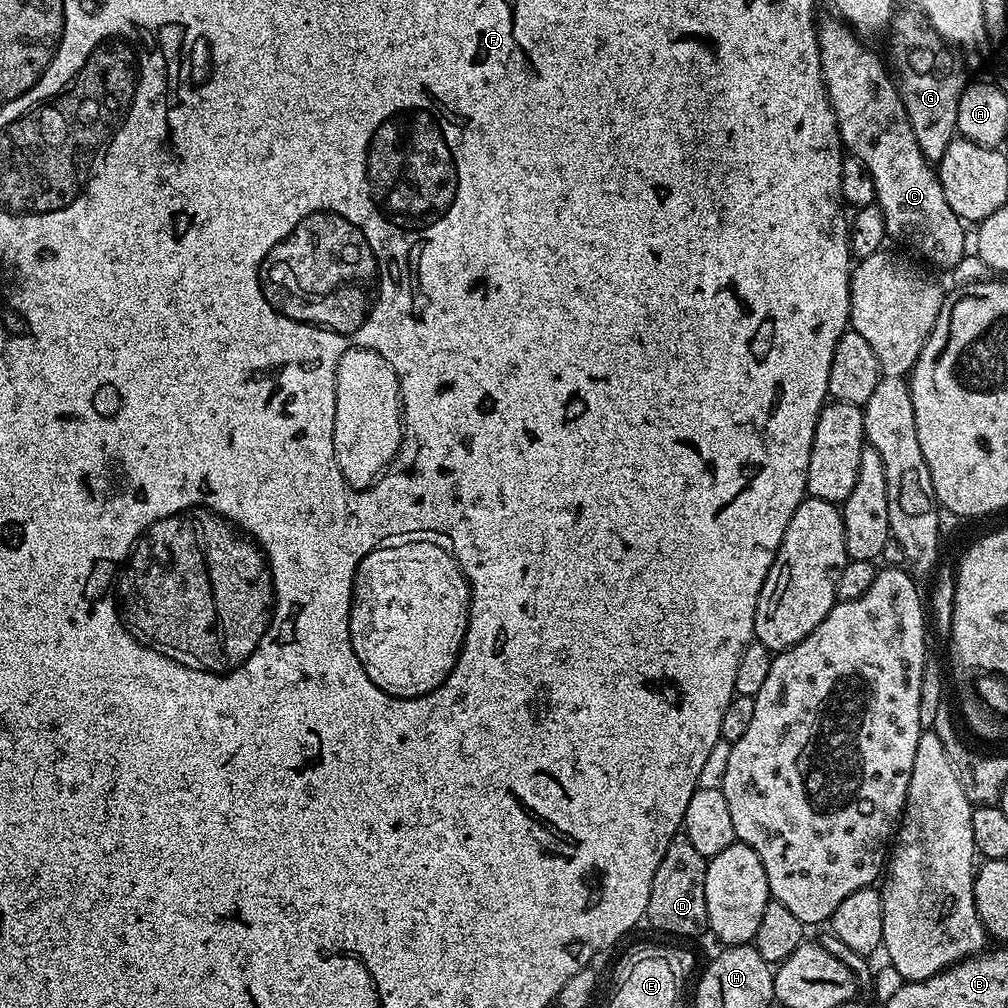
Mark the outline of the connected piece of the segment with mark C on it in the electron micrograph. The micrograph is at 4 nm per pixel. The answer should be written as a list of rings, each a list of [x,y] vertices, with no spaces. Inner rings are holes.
[[[821,19],[816,30],[824,88],[828,91],[828,101],[836,115],[840,141],[851,155],[857,156],[864,163],[870,178],[874,178],[876,203],[880,205],[882,218],[886,222],[887,239],[897,240],[902,247],[917,252],[936,268],[952,268],[964,256],[965,221],[960,220],[954,210],[950,210],[950,202],[946,202],[946,194],[942,194],[937,169],[925,158],[922,150],[918,150],[918,138],[914,138],[899,87],[894,83],[886,64],[884,69],[883,62],[843,20],[831,19]]]

